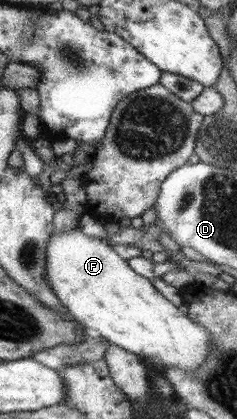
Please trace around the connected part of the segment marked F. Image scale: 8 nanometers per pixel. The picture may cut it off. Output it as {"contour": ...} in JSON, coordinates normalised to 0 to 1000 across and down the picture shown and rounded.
{"contour":[[[338,547],[295,558],[241,558],[215,566],[194,594],[186,663],[228,706],[249,714],[249,723],[308,752],[316,768],[338,768],[359,785],[392,785],[456,819],[502,826],[540,842],[646,859],[658,874],[679,874],[696,883],[709,876],[751,876],[768,885],[819,885],[861,866],[861,852],[886,838],[886,802],[844,773],[768,752],[624,675],[616,663],[540,642],[532,621],[506,618],[456,585],[418,570],[371,570]]]}

